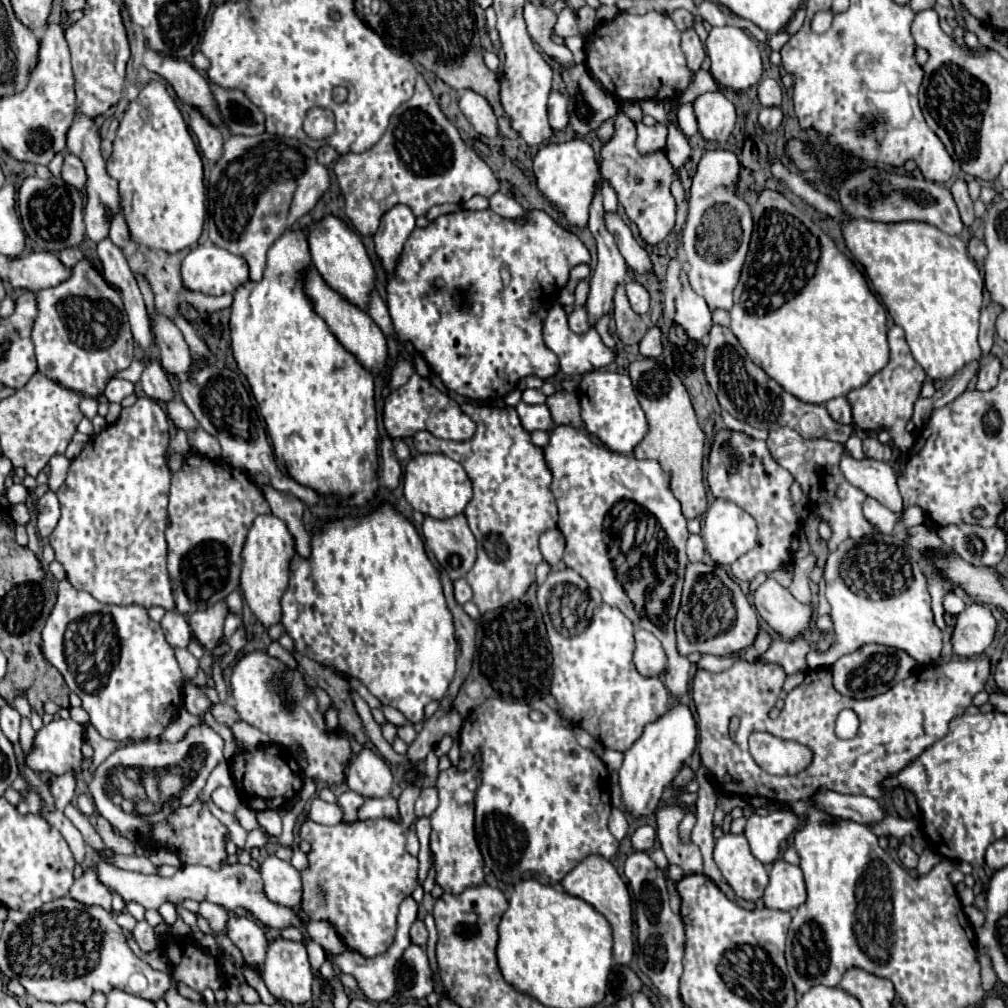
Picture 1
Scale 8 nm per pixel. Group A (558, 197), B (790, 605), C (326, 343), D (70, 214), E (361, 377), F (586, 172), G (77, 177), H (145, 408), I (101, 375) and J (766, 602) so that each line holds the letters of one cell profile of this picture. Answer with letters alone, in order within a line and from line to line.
A F
B J
C E
D
G
H
I

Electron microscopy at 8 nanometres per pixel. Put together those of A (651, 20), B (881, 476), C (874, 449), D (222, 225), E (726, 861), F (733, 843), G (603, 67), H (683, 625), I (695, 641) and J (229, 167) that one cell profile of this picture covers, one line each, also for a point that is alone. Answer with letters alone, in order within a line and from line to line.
A G
B
C
D J
E F
H I

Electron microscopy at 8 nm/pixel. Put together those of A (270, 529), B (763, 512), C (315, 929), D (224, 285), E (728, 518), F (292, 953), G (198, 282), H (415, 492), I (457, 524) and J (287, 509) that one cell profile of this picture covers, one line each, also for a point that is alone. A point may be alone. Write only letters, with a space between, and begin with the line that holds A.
A
B
C
D G
E
F
H
I
J

